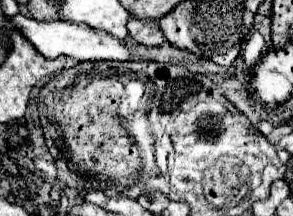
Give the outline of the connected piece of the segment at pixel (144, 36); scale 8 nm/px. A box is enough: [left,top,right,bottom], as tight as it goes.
[128,16,164,46]

